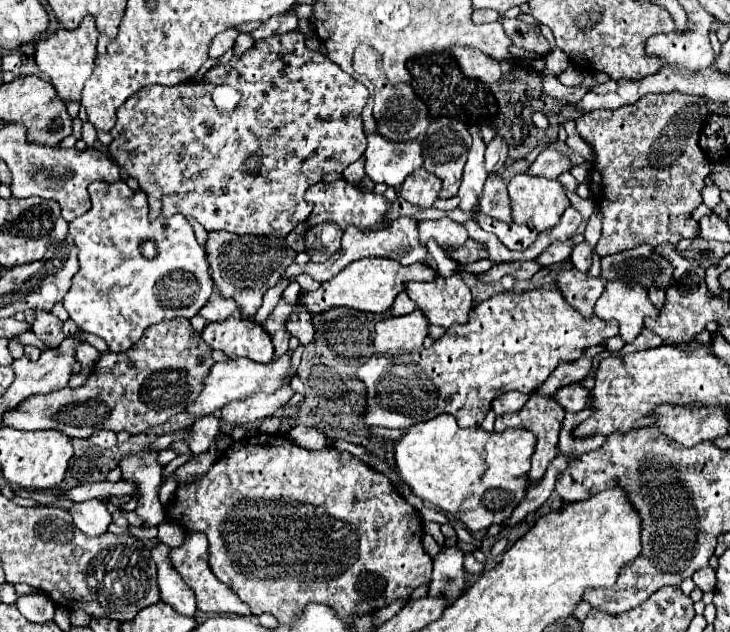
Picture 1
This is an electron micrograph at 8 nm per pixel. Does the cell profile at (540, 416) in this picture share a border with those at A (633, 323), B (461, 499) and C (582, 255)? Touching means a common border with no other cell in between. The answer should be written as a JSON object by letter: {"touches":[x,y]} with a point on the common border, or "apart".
{"A":"apart","B":{"touches":[534,446]},"C":"apart"}

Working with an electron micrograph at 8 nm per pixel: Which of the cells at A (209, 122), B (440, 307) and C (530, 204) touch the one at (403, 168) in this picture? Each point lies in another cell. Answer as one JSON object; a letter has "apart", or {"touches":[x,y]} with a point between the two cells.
{"A":{"touches":[366,144]},"B":"apart","C":"apart"}

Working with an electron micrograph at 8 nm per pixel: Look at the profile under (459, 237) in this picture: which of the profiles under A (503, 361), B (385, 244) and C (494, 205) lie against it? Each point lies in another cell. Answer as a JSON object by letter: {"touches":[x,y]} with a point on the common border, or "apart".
{"A":"apart","B":{"touches":[418,235]},"C":"apart"}

